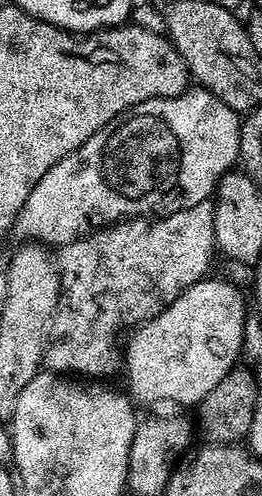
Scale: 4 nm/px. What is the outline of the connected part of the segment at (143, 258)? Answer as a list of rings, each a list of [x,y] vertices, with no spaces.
[[[202,200],[197,202],[197,206],[189,206],[185,210],[177,210],[168,216],[161,216],[155,219],[151,218],[132,218],[122,222],[112,223],[110,226],[103,226],[103,229],[92,231],[90,234],[84,234],[75,240],[72,244],[64,244],[58,249],[57,265],[59,271],[59,304],[56,306],[55,316],[52,318],[50,335],[46,340],[46,348],[43,351],[42,363],[52,372],[60,374],[74,374],[79,378],[103,378],[99,376],[120,375],[121,365],[123,364],[123,352],[121,344],[115,341],[115,335],[122,328],[126,330],[134,329],[143,324],[146,320],[151,320],[157,314],[161,314],[172,304],[177,297],[189,286],[193,286],[197,281],[204,279],[211,268],[211,259],[217,256],[215,246],[215,235],[213,234],[213,214],[215,206],[211,200]]]

